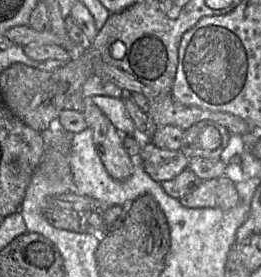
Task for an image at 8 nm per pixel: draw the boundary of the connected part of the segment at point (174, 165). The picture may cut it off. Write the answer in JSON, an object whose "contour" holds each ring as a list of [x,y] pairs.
{"contour":[[[150,139],[143,142],[140,157],[145,171],[159,183],[177,177],[189,162],[181,150],[159,148]]]}

